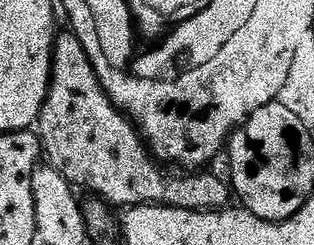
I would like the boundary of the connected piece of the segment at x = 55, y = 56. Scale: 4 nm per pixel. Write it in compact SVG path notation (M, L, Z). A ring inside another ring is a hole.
M71 31L57 32L56 41L52 44L52 82L46 95L46 103L40 112L38 136L43 156L51 168L59 171L73 187L89 189L89 194L112 207L135 207L151 203L172 205L175 209L211 211L225 208L231 202L228 200L233 200L234 197L229 182L208 173L212 171L180 172L175 168L165 167L152 156L132 118L127 113L121 113L109 99L108 92L100 86L95 67L86 55L86 47L82 47L80 40Z

